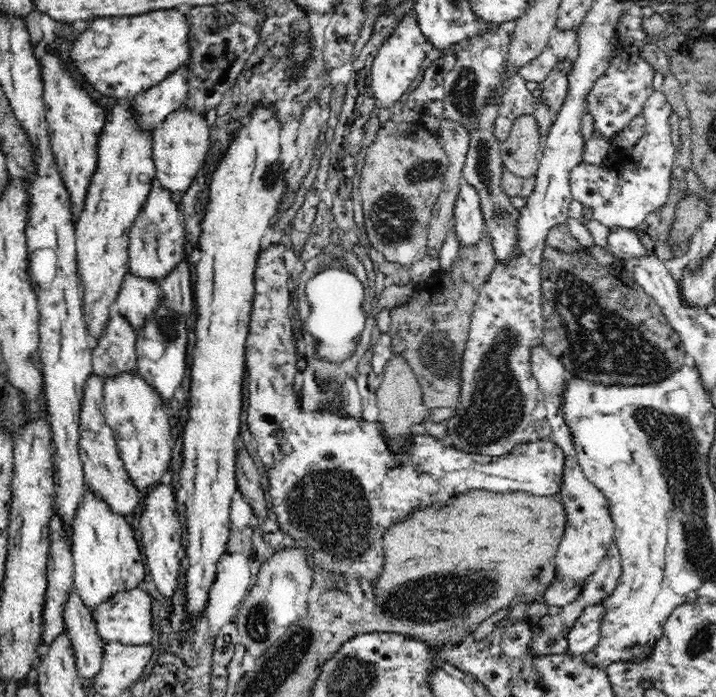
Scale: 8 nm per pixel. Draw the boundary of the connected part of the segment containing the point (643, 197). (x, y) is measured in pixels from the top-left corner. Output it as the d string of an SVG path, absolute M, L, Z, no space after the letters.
M654 91L644 104L642 113L647 122L645 133L630 148L630 152L618 152L615 170L612 169L612 162L608 160L600 165L582 161L570 171L573 199L589 208L591 218L609 229L618 226L636 229L650 212L658 210L668 198L672 168L676 159L676 149L668 125L672 109L666 96L661 91Z

